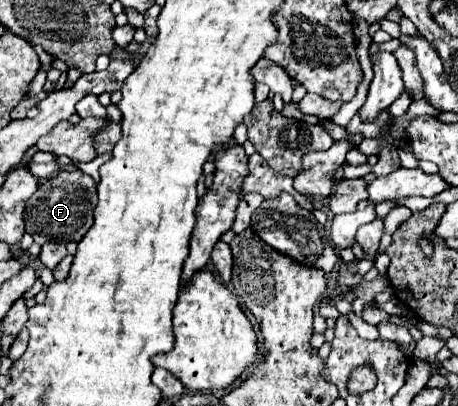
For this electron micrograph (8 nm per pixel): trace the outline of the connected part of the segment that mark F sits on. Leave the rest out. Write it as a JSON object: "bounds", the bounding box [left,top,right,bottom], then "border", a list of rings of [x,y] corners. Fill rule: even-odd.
{"bounds":[25,172,97,244],"border":[[[59,172],[51,176],[47,182],[43,182],[37,192],[29,198],[29,204],[25,208],[25,230],[33,236],[37,244],[45,242],[79,242],[87,230],[93,224],[93,210],[97,204],[97,182],[81,172]],[[55,180],[71,180],[71,186],[55,184]]]}

